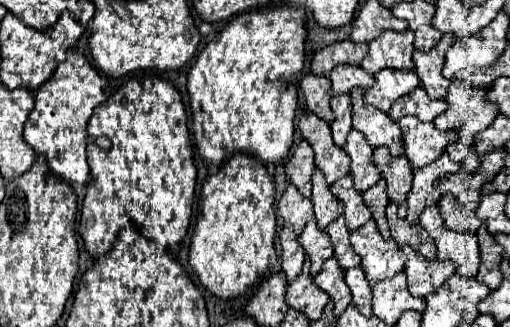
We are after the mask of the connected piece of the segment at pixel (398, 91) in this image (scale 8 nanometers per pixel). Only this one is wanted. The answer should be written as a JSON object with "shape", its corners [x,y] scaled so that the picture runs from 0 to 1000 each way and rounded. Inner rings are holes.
{"shape":[[[755,208],[735,232],[735,257],[716,281],[712,306],[747,343],[763,343],[767,318],[822,263],[814,214],[763,214]]]}

